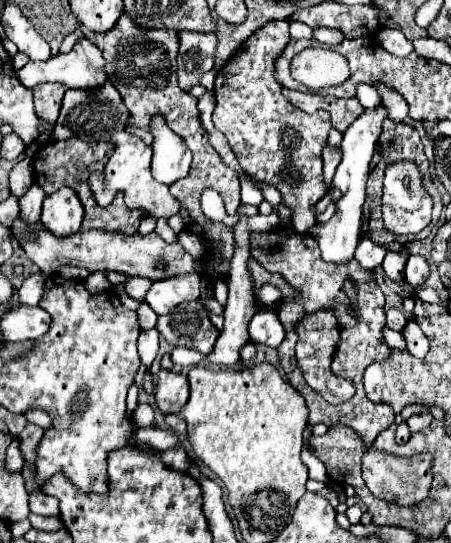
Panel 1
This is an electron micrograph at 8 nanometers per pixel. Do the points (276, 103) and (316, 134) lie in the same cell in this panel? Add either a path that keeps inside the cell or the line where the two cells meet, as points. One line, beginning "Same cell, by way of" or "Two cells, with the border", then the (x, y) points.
Same cell, by way of (295, 122)

